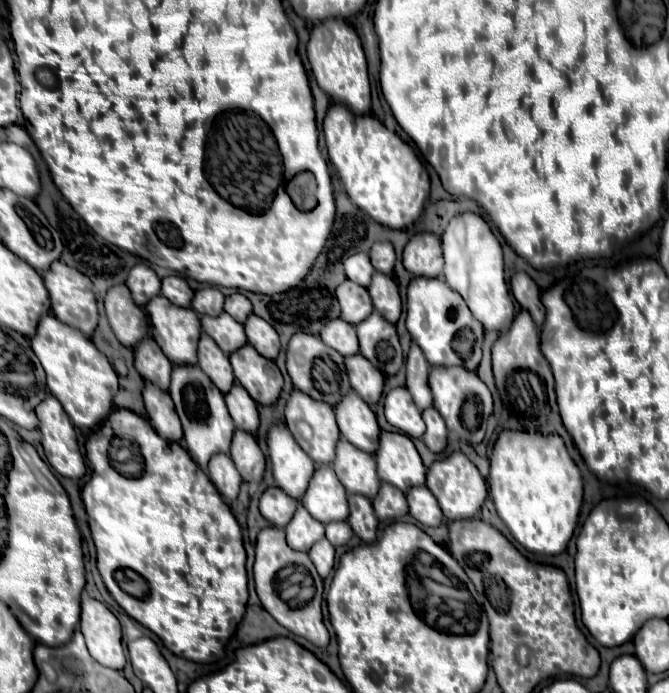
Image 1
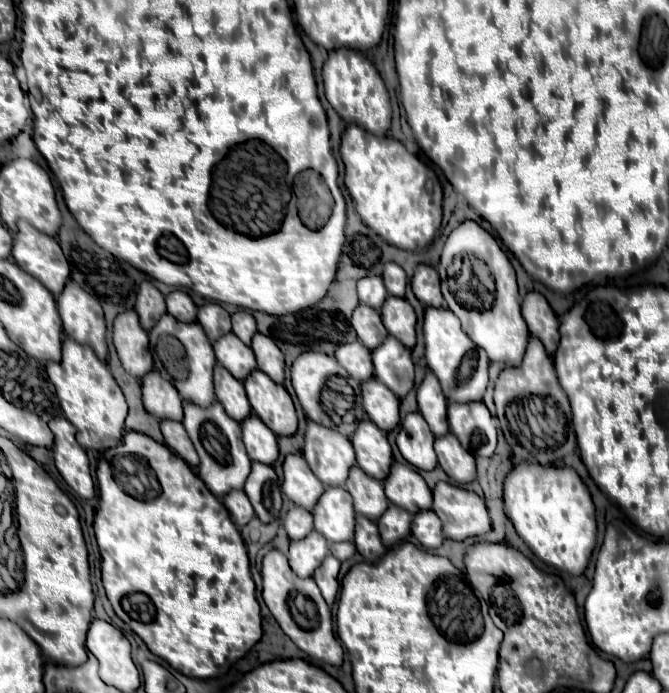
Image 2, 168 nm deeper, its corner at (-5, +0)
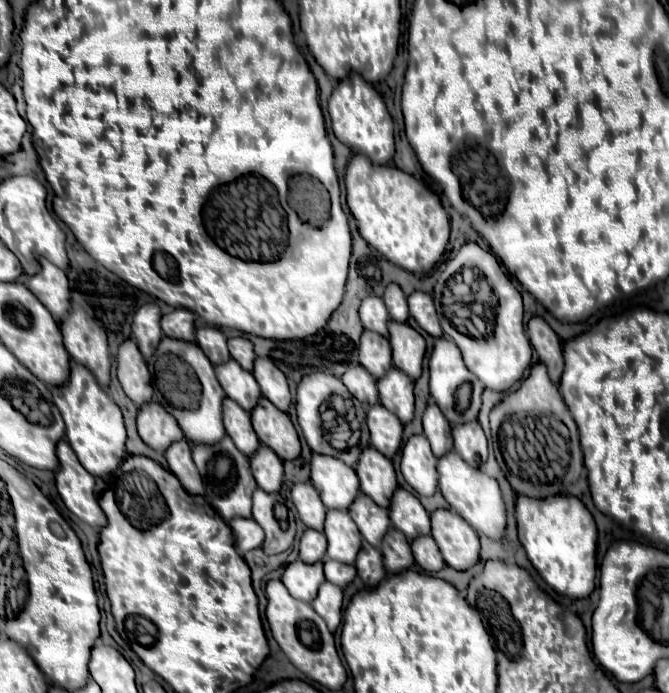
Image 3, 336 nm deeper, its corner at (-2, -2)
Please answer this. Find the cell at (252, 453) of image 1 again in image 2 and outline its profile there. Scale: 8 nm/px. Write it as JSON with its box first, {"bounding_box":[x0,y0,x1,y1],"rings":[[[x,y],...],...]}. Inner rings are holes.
{"bounding_box":[243,462,281,522],"rings":[[[253,462],[243,490],[249,496],[255,508],[255,514],[263,522],[277,518],[277,512],[281,508],[281,490],[279,490],[277,474],[273,472],[271,466]]]}

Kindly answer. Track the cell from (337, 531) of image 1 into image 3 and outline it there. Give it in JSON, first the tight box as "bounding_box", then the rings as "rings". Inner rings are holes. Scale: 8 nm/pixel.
{"bounding_box":[324,560,356,588],"rings":[[[326,560],[324,562],[324,576],[326,576],[326,580],[330,584],[340,586],[340,588],[346,588],[356,578],[356,572],[354,572],[354,566],[338,564],[336,560]]]}

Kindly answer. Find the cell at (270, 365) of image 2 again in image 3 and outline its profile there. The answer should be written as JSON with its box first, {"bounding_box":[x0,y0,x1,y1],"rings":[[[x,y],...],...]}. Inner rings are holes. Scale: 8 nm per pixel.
{"bounding_box":[254,358,290,412],"rings":[[[256,358],[254,362],[254,378],[262,390],[262,396],[268,398],[278,410],[288,412],[290,410],[290,390],[286,376],[274,366],[272,360],[262,360]]]}

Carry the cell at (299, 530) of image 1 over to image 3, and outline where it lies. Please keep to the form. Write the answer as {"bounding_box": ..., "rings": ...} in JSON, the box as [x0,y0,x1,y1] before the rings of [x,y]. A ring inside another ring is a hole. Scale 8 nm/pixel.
{"bounding_box":[282,560,324,602],"rings":[[[300,560],[290,564],[282,576],[282,584],[288,592],[302,602],[312,602],[318,594],[320,584],[324,582],[322,564],[302,564]]]}

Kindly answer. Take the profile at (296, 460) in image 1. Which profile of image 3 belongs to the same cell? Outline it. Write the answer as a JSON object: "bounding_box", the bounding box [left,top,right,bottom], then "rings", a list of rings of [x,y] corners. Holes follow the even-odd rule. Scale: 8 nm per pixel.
{"bounding_box":[292,482,326,532],"rings":[[[310,482],[294,484],[292,500],[294,500],[294,506],[300,514],[300,520],[306,524],[306,528],[322,532],[324,520],[326,520],[326,508],[324,508],[318,492],[314,492],[314,486]]]}

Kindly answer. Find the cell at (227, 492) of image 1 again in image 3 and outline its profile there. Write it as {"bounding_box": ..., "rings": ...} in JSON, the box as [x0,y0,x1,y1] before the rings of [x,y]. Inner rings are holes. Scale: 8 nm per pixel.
{"bounding_box":[230,518,264,552],"rings":[[[252,518],[250,520],[230,520],[230,528],[232,528],[232,534],[236,536],[234,540],[240,552],[256,550],[264,542],[264,532],[258,526],[258,522]]]}

